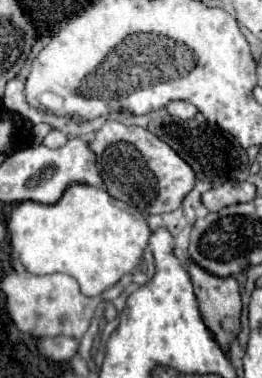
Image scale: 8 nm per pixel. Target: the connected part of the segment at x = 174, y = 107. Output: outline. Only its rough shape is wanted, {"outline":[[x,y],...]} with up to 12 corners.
{"outline":[[173,100],[165,106],[171,116],[183,120],[195,118],[197,108],[185,100]]}

